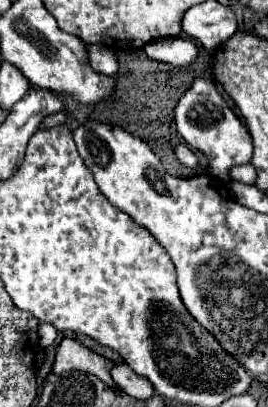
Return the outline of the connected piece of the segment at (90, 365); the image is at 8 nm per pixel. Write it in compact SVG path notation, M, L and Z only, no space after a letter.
M65 337L59 347L57 347L57 355L55 355L55 363L53 363L53 371L55 373L63 373L63 371L83 371L83 373L91 373L95 377L99 377L105 385L119 389L115 385L115 381L111 379L111 369L115 367L115 363L111 359L105 359L97 353L93 353L91 349L83 347L81 343L77 343L71 337Z

